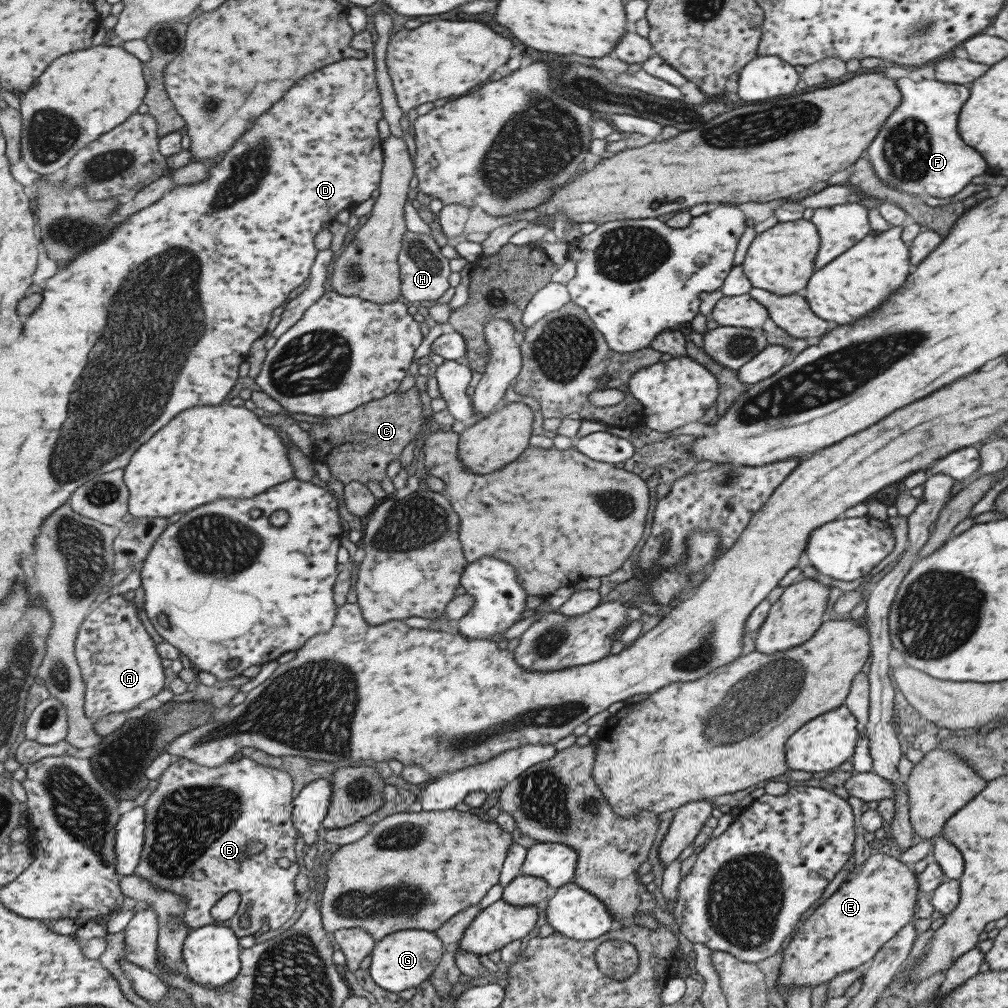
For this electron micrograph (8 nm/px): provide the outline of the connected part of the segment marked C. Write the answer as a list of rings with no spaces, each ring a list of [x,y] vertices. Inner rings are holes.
[[[413,386],[401,395],[391,392],[339,416],[319,416],[327,425],[311,424],[307,432],[312,441],[313,457],[325,464],[330,477],[340,480],[343,485],[350,480],[364,485],[367,480],[379,482],[385,478],[389,462],[397,460],[411,439],[423,432],[419,417],[421,407],[418,388]]]

